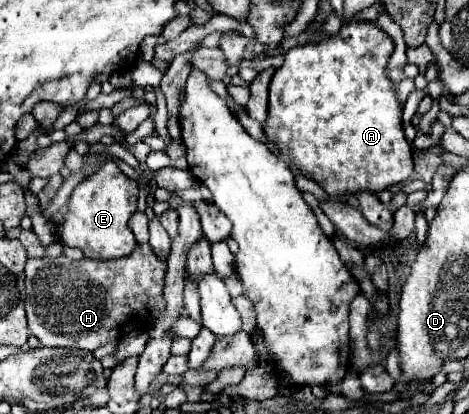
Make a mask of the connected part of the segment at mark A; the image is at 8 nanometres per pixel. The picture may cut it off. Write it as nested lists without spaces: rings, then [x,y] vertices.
[[[348,21],[340,33],[328,35],[320,43],[292,47],[284,65],[276,69],[270,81],[266,135],[314,179],[328,195],[346,195],[356,191],[380,193],[386,187],[408,179],[414,171],[412,145],[402,131],[402,105],[396,97],[396,85],[386,75],[394,41],[372,21]]]

